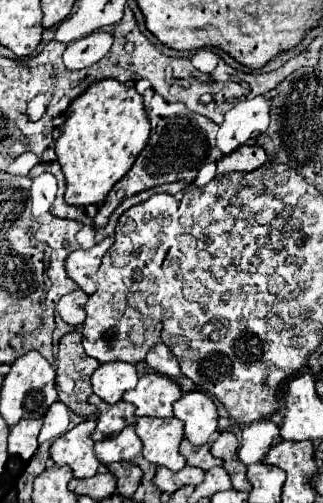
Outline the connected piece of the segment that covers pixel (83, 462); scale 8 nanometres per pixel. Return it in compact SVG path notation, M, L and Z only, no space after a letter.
M95 420L77 424L67 434L59 436L51 444L51 460L59 466L71 466L75 478L91 478L99 470L99 462L93 456L93 434Z

